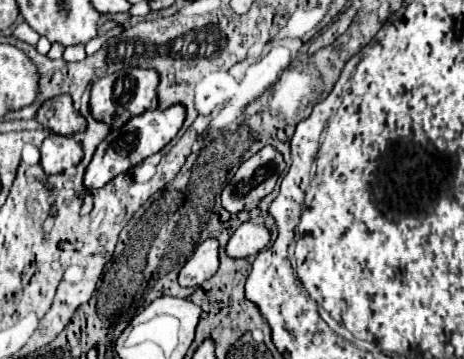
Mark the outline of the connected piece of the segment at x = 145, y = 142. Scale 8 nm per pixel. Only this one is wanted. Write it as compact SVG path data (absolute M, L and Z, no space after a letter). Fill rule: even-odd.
M177 104L177 106L171 106L163 112L161 110L147 110L145 114L139 114L137 118L131 118L121 130L111 130L109 136L97 148L93 160L89 162L89 166L85 170L85 176L83 176L83 184L89 190L103 188L117 174L123 174L123 172L131 170L141 160L159 152L167 142L171 142L177 136L179 128L183 126L183 120L185 120L185 108Z

